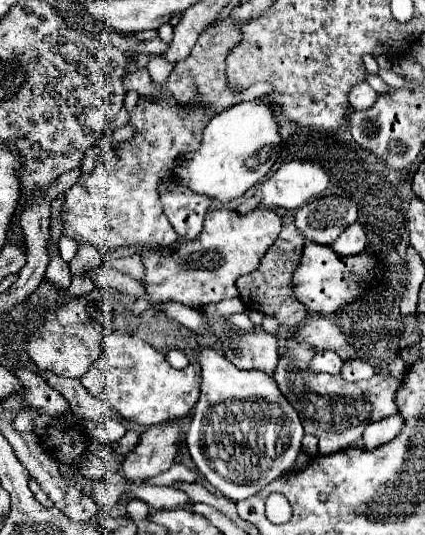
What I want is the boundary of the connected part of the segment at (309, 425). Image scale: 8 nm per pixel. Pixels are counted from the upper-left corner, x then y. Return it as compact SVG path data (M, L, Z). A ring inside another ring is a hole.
M288 338L286 352L280 354L278 366L274 370L274 378L276 378L282 394L298 410L304 432L318 436L320 454L334 454L334 452L346 450L350 444L354 444L358 438L362 438L364 428L370 422L378 422L378 420L398 412L396 392L402 384L400 378L376 374L370 380L350 384L350 382L344 382L340 374L336 374L336 376L312 374L310 360L314 354L316 354L316 350L312 346L308 346L306 342ZM358 410L366 414L364 420L356 418Z

